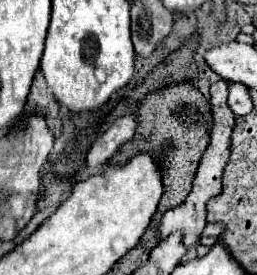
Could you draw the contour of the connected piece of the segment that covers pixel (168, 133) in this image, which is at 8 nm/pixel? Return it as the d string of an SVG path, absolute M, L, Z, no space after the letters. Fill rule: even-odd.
M174 83L174 85L166 85L160 91L148 93L138 103L136 117L138 117L138 129L136 129L132 141L122 145L120 153L114 153L110 163L122 165L128 159L132 159L132 155L136 155L140 151L148 151L162 171L164 195L160 199L158 211L156 211L150 227L146 229L146 233L140 239L146 249L152 249L158 241L158 221L162 219L162 213L166 213L172 207L178 207L190 193L190 187L192 187L192 181L196 175L196 167L200 163L202 153L206 151L206 147L210 143L212 111L210 111L208 99L194 85Z

